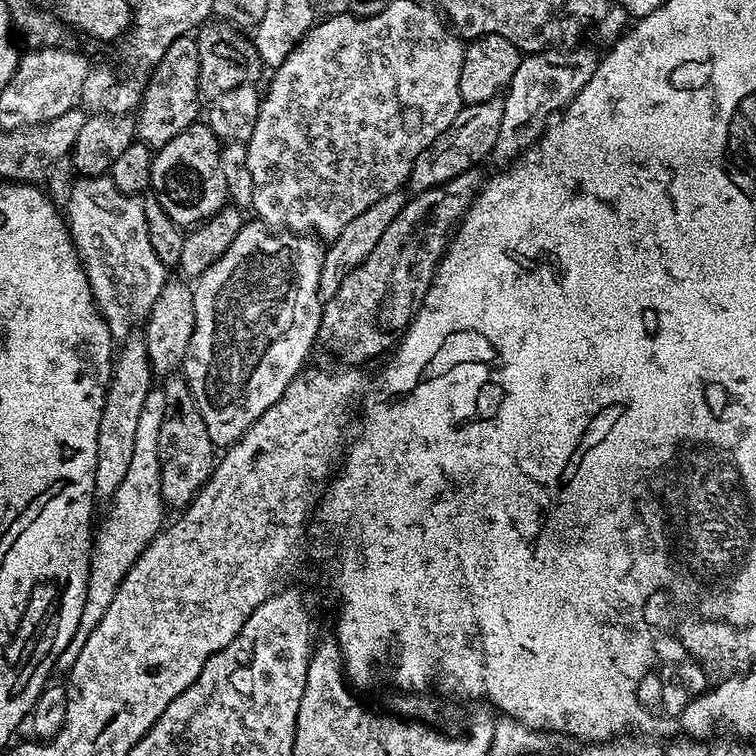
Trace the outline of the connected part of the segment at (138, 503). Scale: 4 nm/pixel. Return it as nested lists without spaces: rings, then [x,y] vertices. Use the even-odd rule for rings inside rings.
[[[153,388],[146,396],[138,418],[136,434],[134,434],[134,454],[130,458],[130,467],[115,491],[115,498],[109,505],[110,518],[97,527],[91,562],[88,568],[87,594],[84,596],[82,617],[79,618],[78,629],[70,640],[70,645],[62,650],[53,668],[55,675],[66,676],[72,671],[78,655],[82,652],[86,641],[93,633],[94,627],[102,620],[106,610],[114,600],[117,588],[123,582],[126,573],[144,552],[153,537],[161,531],[163,500],[161,498],[161,466],[158,450],[158,433],[165,414],[166,398],[162,388]]]

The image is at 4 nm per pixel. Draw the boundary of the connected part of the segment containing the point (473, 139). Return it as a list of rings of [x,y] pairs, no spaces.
[[[493,98],[477,104],[464,104],[448,129],[429,148],[422,150],[422,154],[418,154],[412,163],[410,185],[412,184],[413,193],[431,192],[433,188],[450,183],[455,176],[473,171],[479,160],[491,157],[498,142],[498,126],[502,126],[504,103],[503,99]]]

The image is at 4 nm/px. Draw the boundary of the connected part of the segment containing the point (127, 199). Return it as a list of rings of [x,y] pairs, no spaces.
[[[111,175],[85,176],[75,181],[73,194],[66,205],[66,222],[80,253],[80,263],[84,265],[96,308],[103,314],[113,341],[123,342],[133,335],[135,328],[132,327],[147,317],[166,279],[164,264],[158,254],[154,254],[154,246],[150,246],[144,201],[140,196],[127,196],[120,192],[118,186],[114,186]]]

